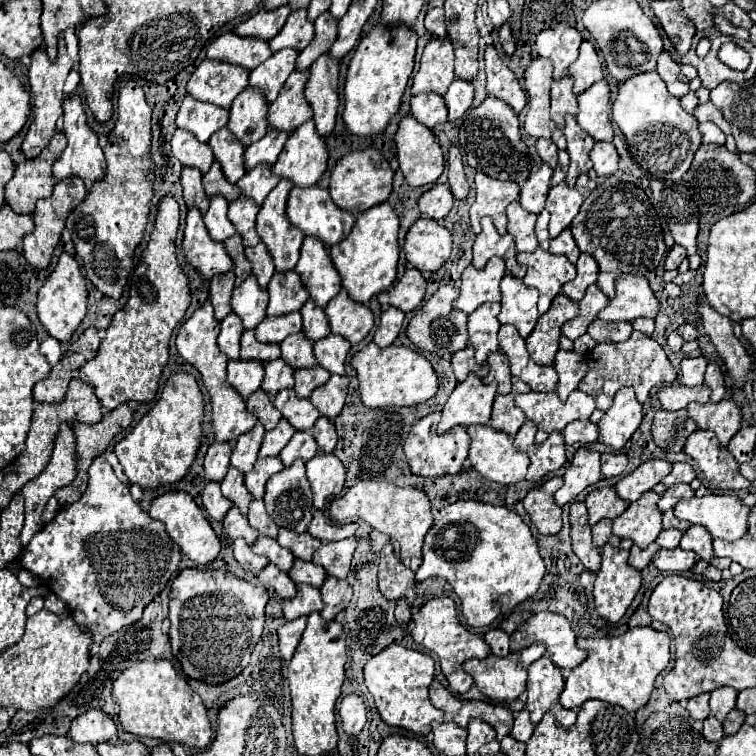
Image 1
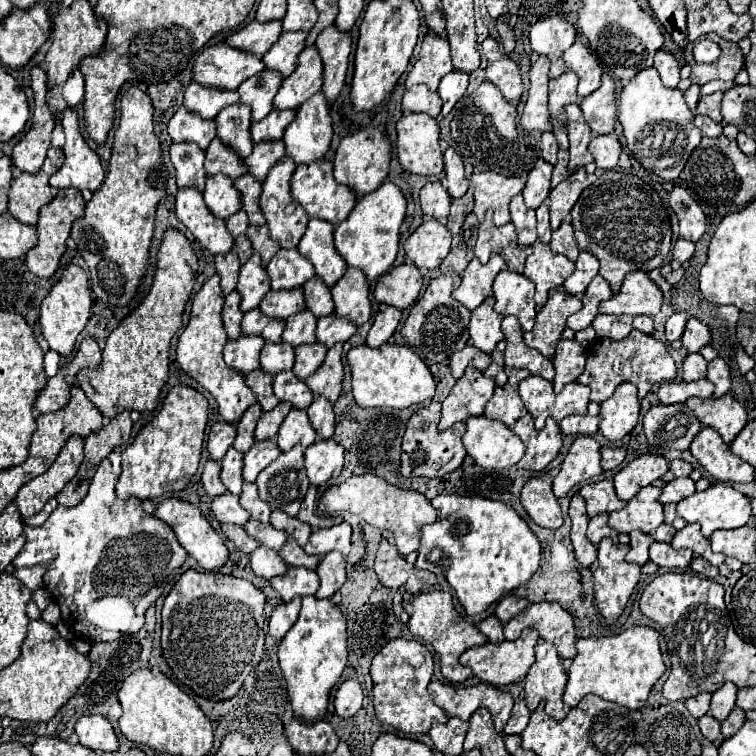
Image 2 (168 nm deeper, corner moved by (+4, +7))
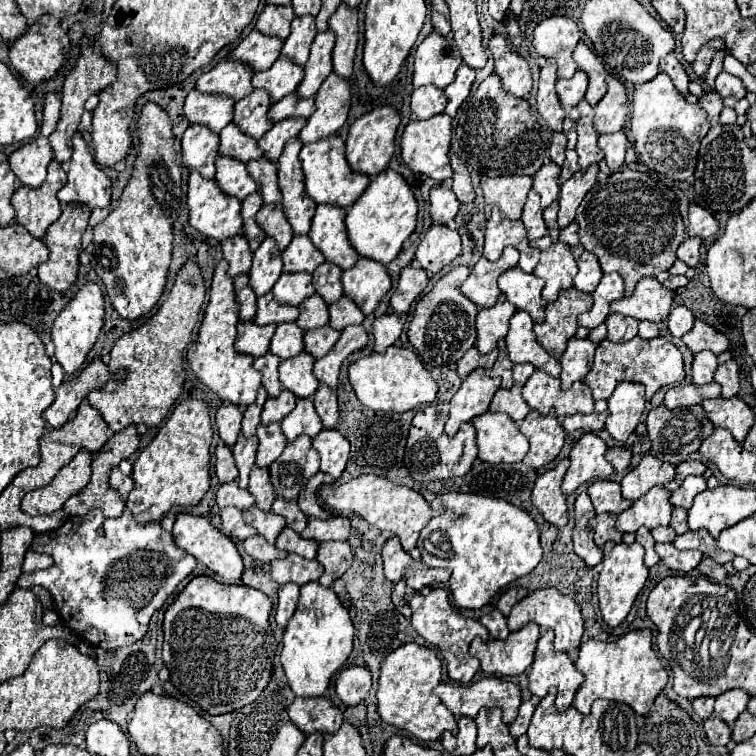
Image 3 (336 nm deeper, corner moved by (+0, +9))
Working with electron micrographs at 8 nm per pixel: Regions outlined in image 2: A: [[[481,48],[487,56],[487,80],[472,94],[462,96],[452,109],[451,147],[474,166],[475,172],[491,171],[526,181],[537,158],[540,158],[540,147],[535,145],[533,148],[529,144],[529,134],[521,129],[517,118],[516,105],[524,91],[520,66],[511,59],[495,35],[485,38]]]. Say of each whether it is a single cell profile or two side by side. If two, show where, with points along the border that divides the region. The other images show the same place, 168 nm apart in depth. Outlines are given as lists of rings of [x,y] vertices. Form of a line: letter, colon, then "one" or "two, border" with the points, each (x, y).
A: two, border (486, 81), (488, 80), (492, 83), (508, 101), (515, 105)

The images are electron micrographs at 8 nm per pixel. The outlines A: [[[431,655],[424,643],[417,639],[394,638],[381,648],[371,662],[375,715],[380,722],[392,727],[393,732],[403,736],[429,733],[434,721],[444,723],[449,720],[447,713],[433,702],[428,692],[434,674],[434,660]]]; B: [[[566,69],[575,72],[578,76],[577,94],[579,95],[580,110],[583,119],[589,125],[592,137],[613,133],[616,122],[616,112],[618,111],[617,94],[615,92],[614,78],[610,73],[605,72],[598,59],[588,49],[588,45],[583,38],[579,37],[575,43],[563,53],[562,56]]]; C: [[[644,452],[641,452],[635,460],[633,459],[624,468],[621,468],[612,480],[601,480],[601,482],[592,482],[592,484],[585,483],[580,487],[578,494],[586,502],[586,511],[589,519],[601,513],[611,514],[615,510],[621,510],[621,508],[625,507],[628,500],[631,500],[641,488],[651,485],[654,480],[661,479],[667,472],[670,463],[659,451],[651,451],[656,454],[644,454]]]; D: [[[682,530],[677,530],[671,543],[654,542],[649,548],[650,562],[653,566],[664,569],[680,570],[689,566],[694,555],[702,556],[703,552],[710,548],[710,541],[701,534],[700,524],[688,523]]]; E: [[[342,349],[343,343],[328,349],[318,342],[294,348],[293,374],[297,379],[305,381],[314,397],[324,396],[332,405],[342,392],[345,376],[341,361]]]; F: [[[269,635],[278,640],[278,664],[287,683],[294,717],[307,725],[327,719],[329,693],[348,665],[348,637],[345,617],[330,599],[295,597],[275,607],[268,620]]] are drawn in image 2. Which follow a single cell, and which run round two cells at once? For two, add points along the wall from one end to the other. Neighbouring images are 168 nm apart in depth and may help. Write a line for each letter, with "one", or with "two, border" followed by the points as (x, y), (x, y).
A: one
B: two, border (605, 72), (601, 77), (599, 86), (580, 100)
C: two, border (613, 479), (616, 495), (625, 503)
D: two, border (669, 543), (676, 549), (687, 547), (694, 554)
E: two, border (327, 348), (325, 357), (317, 369), (304, 380)
F: two, border (302, 599), (296, 620), (278, 641)

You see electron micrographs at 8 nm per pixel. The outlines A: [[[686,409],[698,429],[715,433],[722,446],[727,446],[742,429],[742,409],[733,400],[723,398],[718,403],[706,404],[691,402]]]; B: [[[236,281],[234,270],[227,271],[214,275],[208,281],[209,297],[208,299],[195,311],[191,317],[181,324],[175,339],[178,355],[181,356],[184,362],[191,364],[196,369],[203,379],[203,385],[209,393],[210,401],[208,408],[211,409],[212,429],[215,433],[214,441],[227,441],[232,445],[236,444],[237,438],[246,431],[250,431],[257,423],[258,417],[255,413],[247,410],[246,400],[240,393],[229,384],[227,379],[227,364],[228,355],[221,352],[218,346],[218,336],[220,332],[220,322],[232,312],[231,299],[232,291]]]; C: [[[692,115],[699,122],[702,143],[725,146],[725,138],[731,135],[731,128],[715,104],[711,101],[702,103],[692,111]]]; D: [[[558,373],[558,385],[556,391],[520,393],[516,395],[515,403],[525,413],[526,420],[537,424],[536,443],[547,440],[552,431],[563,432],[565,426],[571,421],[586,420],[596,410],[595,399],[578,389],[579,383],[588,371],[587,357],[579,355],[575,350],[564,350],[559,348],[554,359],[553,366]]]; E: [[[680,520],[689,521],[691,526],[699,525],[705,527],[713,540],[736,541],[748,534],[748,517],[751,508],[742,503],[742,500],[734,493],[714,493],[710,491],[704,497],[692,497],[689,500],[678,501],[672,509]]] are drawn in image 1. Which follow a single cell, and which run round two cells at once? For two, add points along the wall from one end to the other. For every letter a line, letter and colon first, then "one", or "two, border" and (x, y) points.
A: one
B: two, border (208, 297), (213, 307), (213, 314), (220, 321)
C: two, border (699, 122), (712, 122), (725, 136)
D: two, border (577, 388), (564, 400), (558, 396), (556, 391)
E: one

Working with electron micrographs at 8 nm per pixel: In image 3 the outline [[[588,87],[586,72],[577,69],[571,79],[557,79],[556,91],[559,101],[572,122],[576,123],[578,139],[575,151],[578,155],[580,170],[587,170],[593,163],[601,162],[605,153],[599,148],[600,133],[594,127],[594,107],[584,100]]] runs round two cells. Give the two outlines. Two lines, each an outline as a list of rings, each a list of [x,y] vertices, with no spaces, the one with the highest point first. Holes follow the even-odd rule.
[[[579,69],[571,79],[557,79],[556,91],[563,106],[562,110],[566,112],[566,117],[574,123],[578,122],[580,117],[576,106],[584,100],[587,87],[587,74]]]
[[[583,100],[576,106],[576,110],[580,112],[578,122],[576,122],[576,131],[578,139],[575,151],[578,155],[578,165],[580,170],[587,170],[593,163],[601,162],[605,153],[599,148],[598,139],[600,133],[594,127],[594,107]]]

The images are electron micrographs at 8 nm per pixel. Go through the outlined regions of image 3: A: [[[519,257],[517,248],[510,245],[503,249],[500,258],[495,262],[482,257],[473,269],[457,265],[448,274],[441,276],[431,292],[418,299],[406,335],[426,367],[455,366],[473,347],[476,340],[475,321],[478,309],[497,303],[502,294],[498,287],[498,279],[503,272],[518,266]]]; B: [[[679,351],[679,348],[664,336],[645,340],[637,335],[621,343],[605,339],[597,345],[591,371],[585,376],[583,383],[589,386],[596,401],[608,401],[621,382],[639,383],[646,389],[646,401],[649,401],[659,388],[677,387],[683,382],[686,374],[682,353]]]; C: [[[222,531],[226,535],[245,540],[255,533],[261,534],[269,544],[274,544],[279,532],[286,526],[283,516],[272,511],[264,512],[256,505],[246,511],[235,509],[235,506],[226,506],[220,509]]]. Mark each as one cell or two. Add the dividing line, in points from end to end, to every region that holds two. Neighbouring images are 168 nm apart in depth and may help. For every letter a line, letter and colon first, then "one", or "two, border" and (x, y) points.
A: two, border (470, 269), (459, 288), (478, 308)
B: one
C: two, border (242, 511), (242, 518), (254, 527), (257, 532)

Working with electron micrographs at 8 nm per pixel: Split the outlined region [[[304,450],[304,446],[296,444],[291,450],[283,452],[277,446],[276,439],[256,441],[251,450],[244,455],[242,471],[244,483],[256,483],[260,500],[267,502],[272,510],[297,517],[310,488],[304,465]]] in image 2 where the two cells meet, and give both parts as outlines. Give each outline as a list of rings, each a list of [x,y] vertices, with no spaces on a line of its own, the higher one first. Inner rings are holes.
[[[276,439],[253,443],[251,450],[244,455],[242,471],[244,483],[256,483],[260,472],[267,468],[271,462],[277,460],[281,452],[281,449],[277,446]]]
[[[296,444],[291,450],[282,451],[277,460],[257,476],[259,498],[267,502],[272,510],[297,517],[310,488],[304,465],[304,450],[304,446]]]

